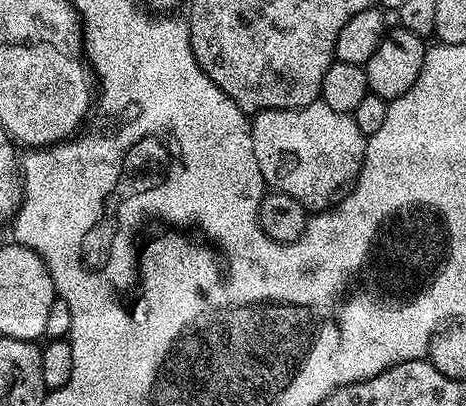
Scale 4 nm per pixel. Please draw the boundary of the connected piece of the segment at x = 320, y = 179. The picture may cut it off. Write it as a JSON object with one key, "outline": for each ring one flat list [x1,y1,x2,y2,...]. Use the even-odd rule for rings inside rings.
{"outline":[[321,99,300,109,270,109,254,114,251,121,253,152,257,155,257,167,261,167,264,182,274,192,293,195,308,211,333,209,346,199,355,187,365,159,367,138,361,127,357,127,354,116,341,111,333,111]]}

